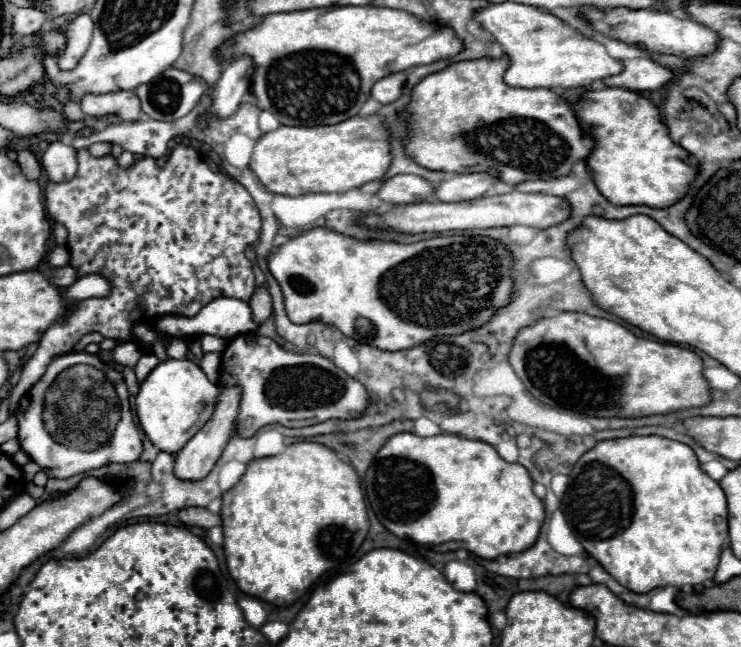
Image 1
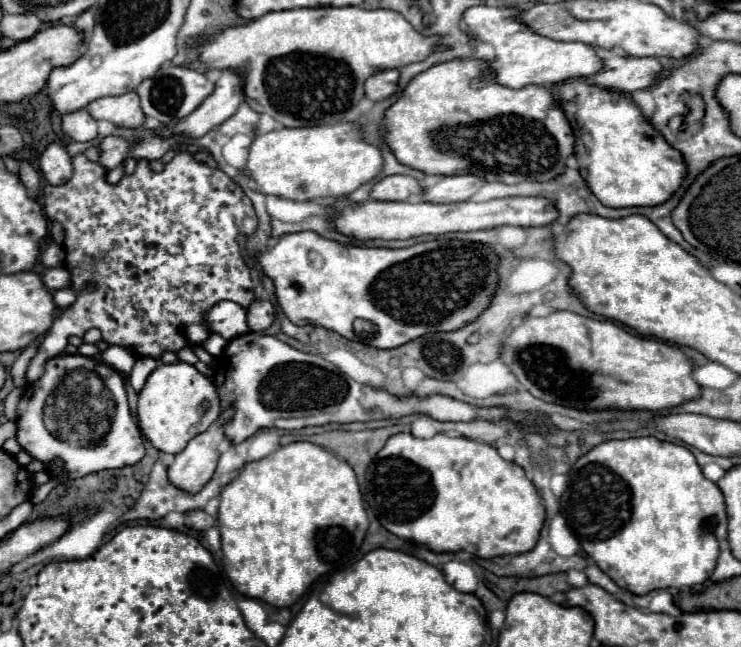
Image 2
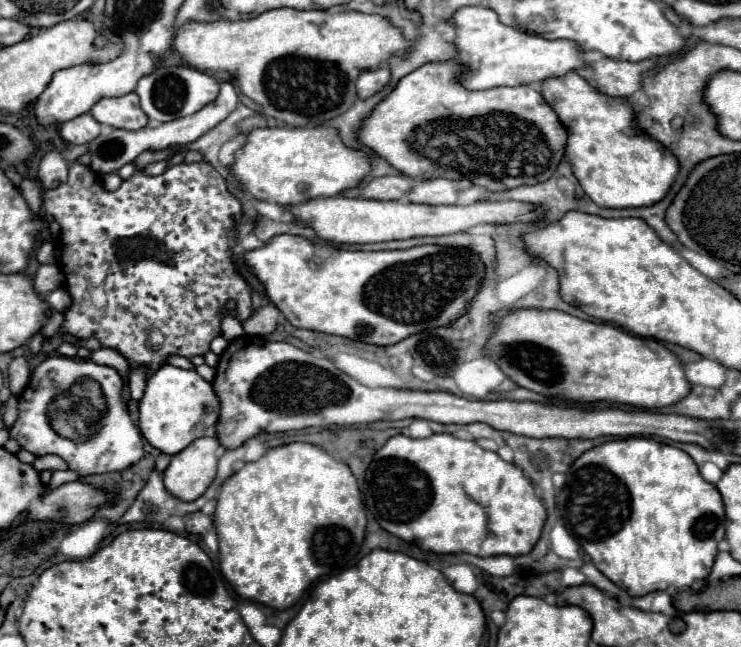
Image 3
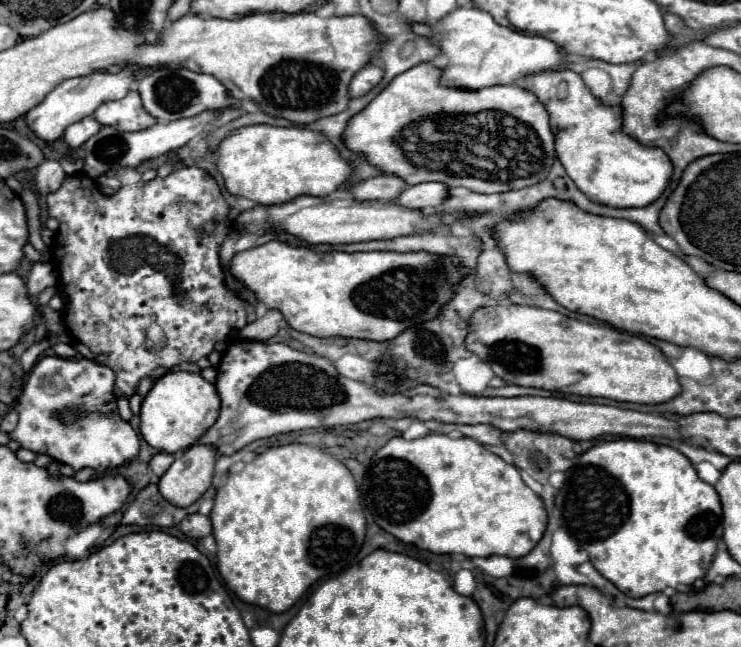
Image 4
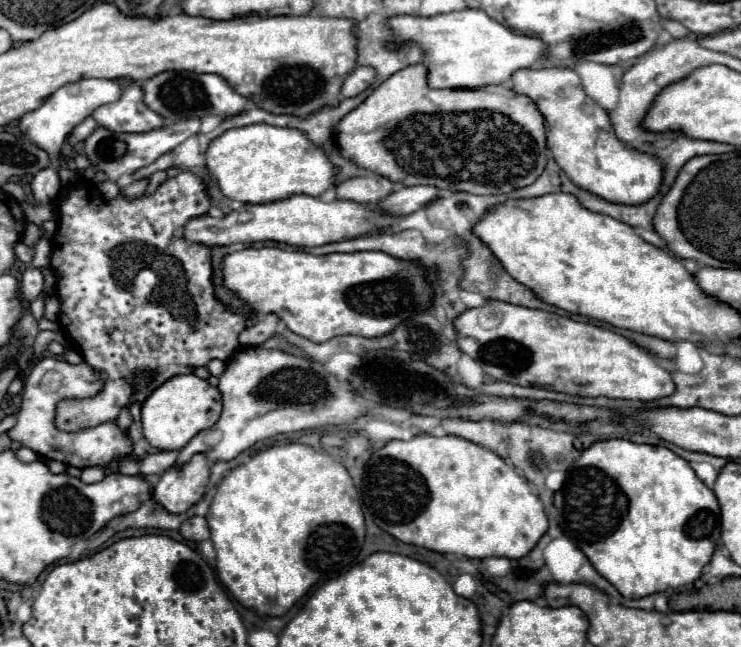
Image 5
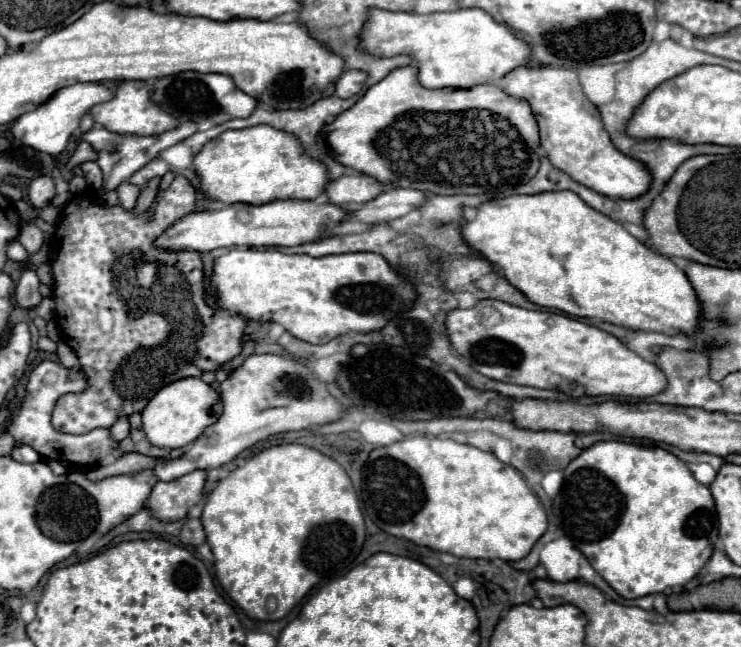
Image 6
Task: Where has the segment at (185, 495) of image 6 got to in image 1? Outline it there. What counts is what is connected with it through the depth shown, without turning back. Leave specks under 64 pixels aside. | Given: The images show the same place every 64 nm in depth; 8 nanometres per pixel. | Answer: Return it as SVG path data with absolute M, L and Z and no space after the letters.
M224 388L218 396L218 404L216 404L216 412L214 416L208 420L208 424L174 456L174 476L178 480L186 480L186 482L198 482L204 480L210 470L214 468L214 464L218 462L226 442L230 440L230 434L234 430L234 422L236 422L236 414L238 414L238 404L240 404L240 388Z

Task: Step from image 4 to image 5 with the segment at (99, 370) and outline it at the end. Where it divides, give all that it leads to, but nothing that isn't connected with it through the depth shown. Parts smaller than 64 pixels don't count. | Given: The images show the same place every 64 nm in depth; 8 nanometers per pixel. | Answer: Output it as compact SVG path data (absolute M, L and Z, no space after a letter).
M42 358L30 372L24 392L22 392L22 406L18 412L18 422L12 430L8 430L8 436L28 448L32 448L36 454L48 458L48 460L58 460L66 462L70 466L86 468L86 466L106 466L114 460L114 456L126 456L132 450L132 444L128 436L112 424L100 424L94 428L89 428L70 434L58 430L54 426L54 410L56 404L62 398L84 398L84 396L94 396L100 392L100 384L104 384L104 376L100 372L88 368L88 364L80 362L76 366L64 362L64 360L54 360L54 358Z

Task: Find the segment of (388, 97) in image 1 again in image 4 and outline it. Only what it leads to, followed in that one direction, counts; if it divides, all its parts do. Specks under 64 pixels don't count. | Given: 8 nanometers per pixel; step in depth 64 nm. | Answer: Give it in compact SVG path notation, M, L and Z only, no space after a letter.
M368 64L362 70L358 70L348 86L348 96L350 98L358 98L364 96L366 92L370 92L382 78L382 68L378 68L376 64Z

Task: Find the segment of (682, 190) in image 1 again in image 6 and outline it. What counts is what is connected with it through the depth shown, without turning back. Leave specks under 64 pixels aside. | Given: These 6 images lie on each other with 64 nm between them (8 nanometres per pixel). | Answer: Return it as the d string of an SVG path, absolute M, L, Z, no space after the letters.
M518 66L494 82L506 94L530 104L540 128L540 148L552 166L566 172L572 180L610 198L636 198L650 186L648 170L630 156L618 152L600 122L598 108L586 100L578 76L568 68Z

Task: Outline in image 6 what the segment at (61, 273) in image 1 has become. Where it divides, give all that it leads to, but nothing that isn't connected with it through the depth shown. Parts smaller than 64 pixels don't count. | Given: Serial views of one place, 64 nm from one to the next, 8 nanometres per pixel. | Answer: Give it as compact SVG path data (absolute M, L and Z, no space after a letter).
M24 270L18 284L16 284L16 306L24 308L24 310L30 310L34 306L38 306L42 302L42 294L38 290L40 286L40 280L36 276L36 272L32 270Z

